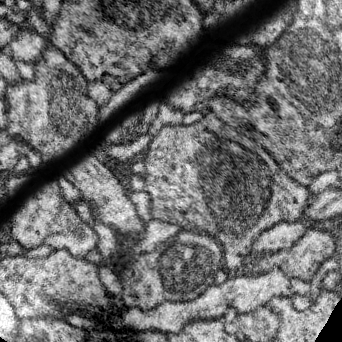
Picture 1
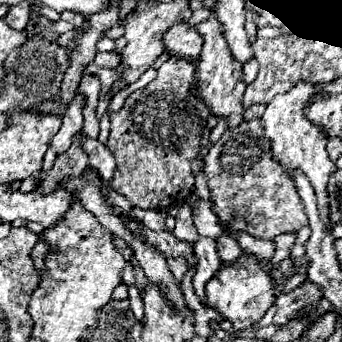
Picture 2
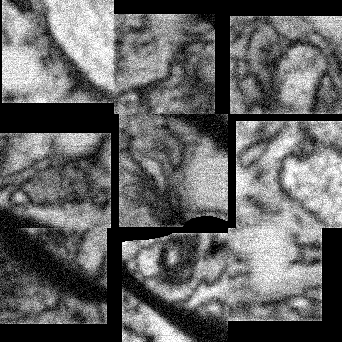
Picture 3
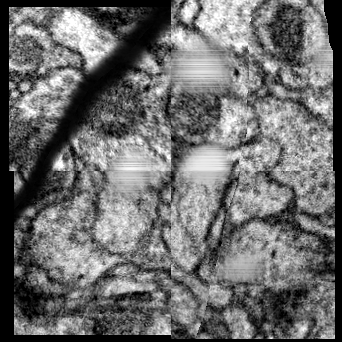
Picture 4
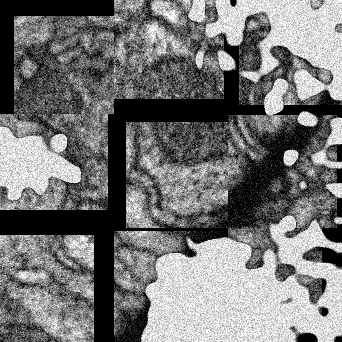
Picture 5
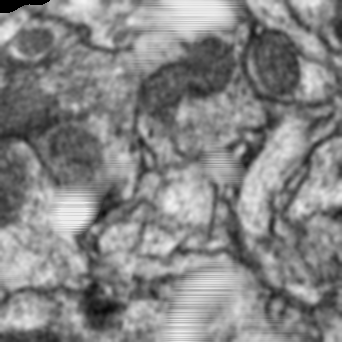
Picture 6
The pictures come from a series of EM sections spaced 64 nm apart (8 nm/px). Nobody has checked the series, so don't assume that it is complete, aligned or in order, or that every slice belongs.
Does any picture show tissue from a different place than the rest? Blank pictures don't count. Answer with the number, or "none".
none

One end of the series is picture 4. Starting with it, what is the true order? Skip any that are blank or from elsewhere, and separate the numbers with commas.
4, 6, 1, 5, 2, 3

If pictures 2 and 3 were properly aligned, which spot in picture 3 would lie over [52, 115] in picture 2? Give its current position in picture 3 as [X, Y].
[280, 175]

